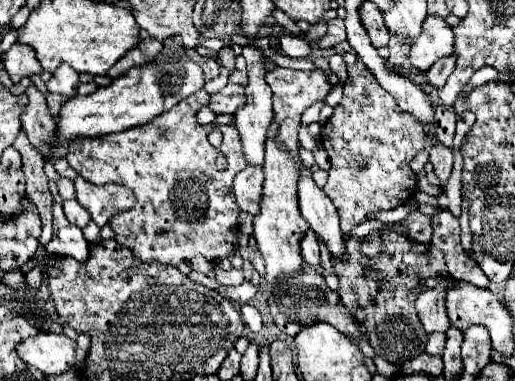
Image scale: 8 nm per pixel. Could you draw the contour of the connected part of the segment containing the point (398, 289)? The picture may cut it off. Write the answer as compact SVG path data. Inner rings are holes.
M385 231L381 236L384 251L376 257L364 257L360 253L362 239L346 237L346 257L344 261L336 261L332 257L334 271L340 281L340 299L346 309L368 329L368 341L374 347L376 355L386 359L388 363L402 365L412 357L424 353L426 333L418 321L414 311L416 295L424 289L434 287L436 277L446 277L446 263L440 251L434 251L430 245L410 242L407 237L393 231ZM348 291L356 297L348 297Z

